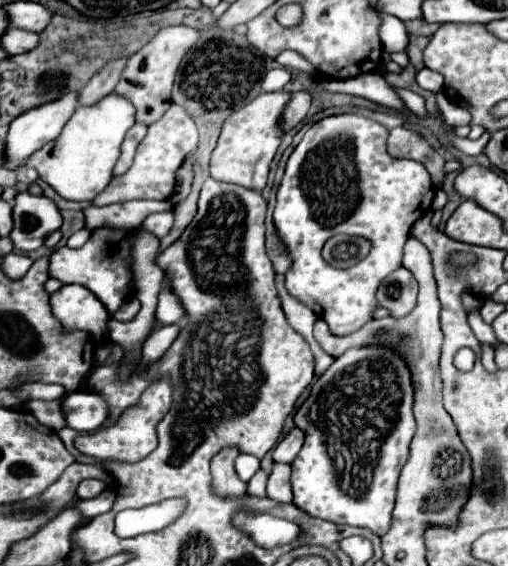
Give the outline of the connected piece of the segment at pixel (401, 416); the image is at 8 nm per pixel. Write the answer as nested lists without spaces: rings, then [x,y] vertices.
[[[361,347],[361,349],[349,349],[341,357],[335,359],[335,363],[317,379],[317,383],[311,387],[311,395],[305,399],[305,403],[297,409],[293,421],[295,425],[305,433],[305,443],[303,449],[299,451],[297,459],[291,463],[293,473],[291,473],[291,485],[293,485],[293,503],[299,509],[307,509],[309,515],[341,523],[341,525],[353,525],[353,527],[367,527],[375,535],[385,535],[385,531],[391,525],[391,511],[395,505],[395,487],[397,487],[397,477],[401,467],[405,465],[409,457],[409,446],[415,434],[415,417],[411,407],[414,404],[414,389],[411,387],[411,375],[401,357],[397,357],[393,351],[381,349],[381,347]]]

